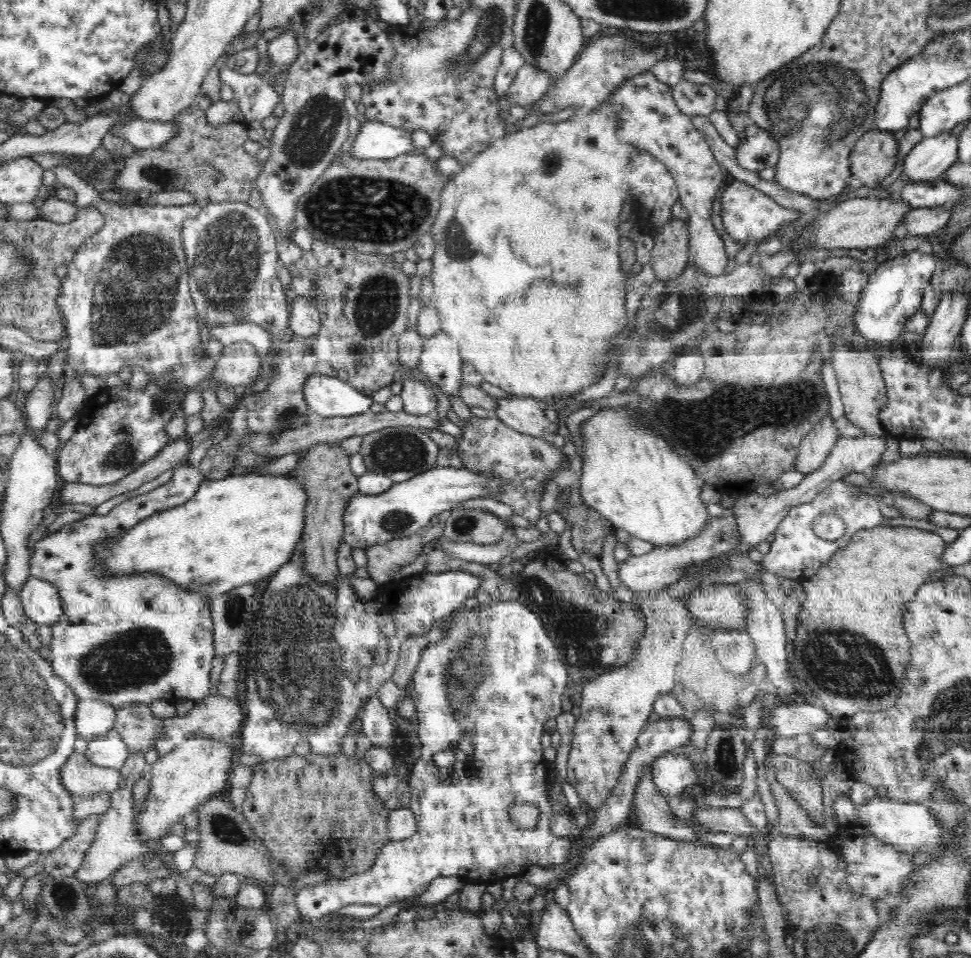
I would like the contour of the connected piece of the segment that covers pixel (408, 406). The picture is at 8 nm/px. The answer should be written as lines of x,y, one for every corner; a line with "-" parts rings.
408,379
402,385
401,398
404,411
414,416
420,416
425,412
427,414
434,412
434,408
437,406
437,399
424,379

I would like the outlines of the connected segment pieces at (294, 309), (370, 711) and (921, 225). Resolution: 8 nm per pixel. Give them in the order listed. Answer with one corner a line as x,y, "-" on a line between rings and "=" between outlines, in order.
313,294
297,296
289,311
289,328
293,334
305,338
316,334
321,327
321,316
=
378,694
368,700
360,714
362,730
373,746
387,746
392,741
392,719
=
948,207
941,208
914,208
900,226
898,239
904,236
927,235
938,232
950,220

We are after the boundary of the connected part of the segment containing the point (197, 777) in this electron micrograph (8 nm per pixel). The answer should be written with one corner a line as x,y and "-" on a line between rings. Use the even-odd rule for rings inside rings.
195,733
194,736
188,736
184,741
182,741
178,746
175,746
174,750
168,753
167,755
164,755
163,757
158,758
158,760
153,764
152,770
151,770
151,784
152,787
149,790
148,798
143,802
142,808
135,813
135,819
134,819
134,837
136,837
136,841
138,843
148,843
149,841
154,841
156,843
161,843
163,838
166,836
169,836
169,830
170,826
174,824
175,822
179,822
186,816
186,814
190,814
190,812
194,812
194,808
198,808
198,805
204,804
212,796
213,794
216,794
216,792
220,792
226,786
226,782
228,782
232,766
230,766
230,762
232,762
232,756
236,756
236,752
234,752
234,748
230,746
230,742
210,742
210,740
204,740
204,737
210,737
205,736
205,733

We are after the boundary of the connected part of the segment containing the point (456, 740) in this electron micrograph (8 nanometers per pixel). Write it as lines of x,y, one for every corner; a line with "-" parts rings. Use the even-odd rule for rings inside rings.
504,601
463,609
450,622
445,637
436,644
428,644
420,653
420,661
406,688
418,716
421,742
421,756
416,760
408,781
411,792
408,807
417,820
415,836
386,844
378,851
372,868
361,875
352,875
344,880
327,880
299,890
294,899
301,914
299,920
323,920
348,904
384,907
392,902
412,899
422,894
432,880
442,876
457,876
464,884
487,886
500,883
510,876
518,877
530,866
564,864
571,858
570,840
574,837
558,837
550,833
549,826
556,811
547,800
549,765
540,744
546,722
563,712
561,701
562,695
567,693
568,671
546,633
545,622
527,605
520,604
520,601
-
463,733
471,736
472,755
458,748
-
439,752
456,755
450,784
437,778
433,756
-
519,803
534,804
539,808
535,828
528,830
512,823
508,808

